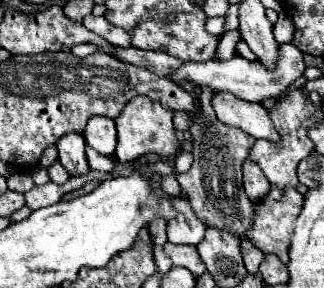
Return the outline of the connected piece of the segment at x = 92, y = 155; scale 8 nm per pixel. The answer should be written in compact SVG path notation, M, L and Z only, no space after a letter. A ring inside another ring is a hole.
M87 147L87 159L89 159L91 169L101 171L101 173L109 173L109 171L117 165L117 159L115 159L115 157L105 157L105 155L97 153L97 151L91 149L91 147Z

